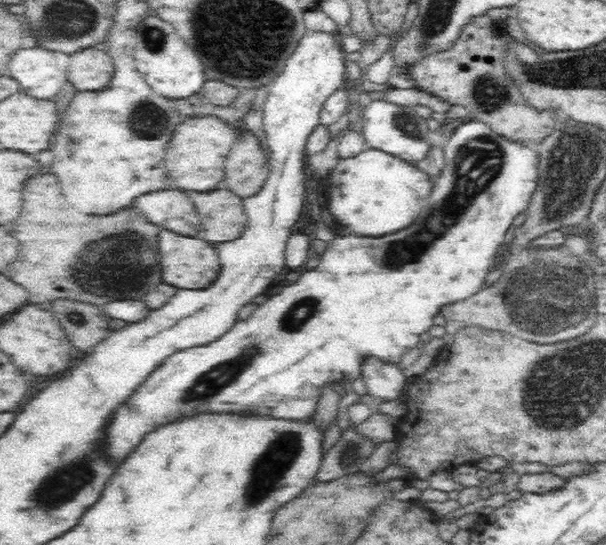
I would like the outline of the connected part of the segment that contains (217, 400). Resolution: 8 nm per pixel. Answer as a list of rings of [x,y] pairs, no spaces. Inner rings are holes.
[[[471,120],[457,127],[449,137],[447,144],[443,147],[444,165],[440,169],[439,175],[433,179],[434,191],[427,203],[427,208],[420,215],[420,221],[410,225],[408,229],[402,229],[398,233],[390,233],[386,237],[338,237],[327,242],[327,247],[319,256],[318,262],[305,269],[304,273],[298,277],[293,284],[282,287],[282,291],[274,297],[270,297],[264,305],[260,305],[256,311],[251,313],[247,320],[237,321],[226,335],[221,336],[217,341],[202,347],[185,349],[175,353],[170,359],[166,360],[136,391],[132,407],[123,409],[115,417],[114,424],[111,425],[111,451],[118,463],[142,441],[145,433],[156,429],[156,425],[174,421],[178,417],[184,417],[188,413],[202,413],[204,409],[212,409],[216,413],[224,413],[224,409],[268,409],[268,413],[274,413],[280,418],[304,418],[305,415],[315,411],[318,402],[318,389],[320,385],[328,381],[340,380],[351,382],[360,377],[360,357],[362,355],[373,355],[385,363],[396,364],[404,361],[404,354],[411,349],[417,348],[420,344],[420,335],[426,333],[431,328],[432,318],[440,312],[446,305],[452,305],[478,294],[485,286],[485,279],[489,271],[496,267],[498,257],[502,257],[504,250],[504,237],[508,229],[514,225],[514,219],[520,217],[522,213],[527,213],[532,198],[539,186],[539,150],[534,151],[532,147],[524,145],[524,141],[514,141],[492,131],[487,123],[478,120]]]

